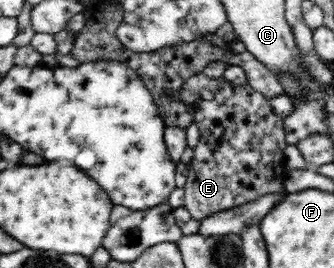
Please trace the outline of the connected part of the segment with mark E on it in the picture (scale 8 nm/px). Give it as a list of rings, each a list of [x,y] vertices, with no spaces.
[[[201,72],[185,79],[185,83],[182,85],[181,102],[193,107],[194,129],[200,133],[199,143],[197,143],[197,147],[194,147],[194,156],[188,164],[190,172],[183,188],[185,192],[184,207],[189,210],[192,219],[201,221],[214,215],[218,211],[225,211],[227,209],[243,206],[245,203],[255,202],[262,196],[268,195],[268,193],[279,193],[279,196],[283,196],[284,193],[286,193],[284,176],[287,167],[285,164],[285,157],[283,156],[283,150],[287,147],[286,131],[284,128],[283,117],[274,113],[270,106],[269,98],[262,93],[255,91],[248,83],[237,86],[229,83],[224,76],[221,76],[220,78],[209,78]]]

